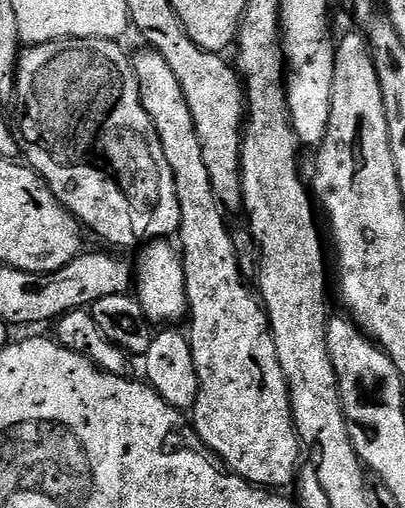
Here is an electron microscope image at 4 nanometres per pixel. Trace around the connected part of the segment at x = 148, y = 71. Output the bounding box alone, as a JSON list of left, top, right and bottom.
[132,50,303,489]

